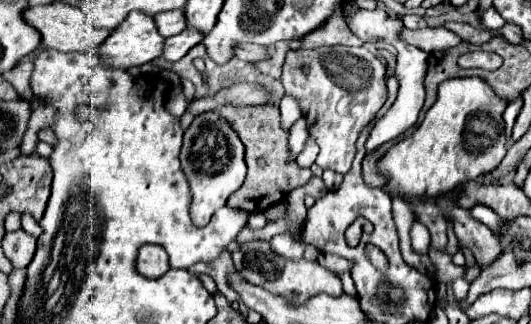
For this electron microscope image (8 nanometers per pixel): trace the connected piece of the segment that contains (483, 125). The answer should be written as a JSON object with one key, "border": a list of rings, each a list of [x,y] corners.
{"border":[[[477,76],[471,78],[451,78],[445,80],[439,86],[439,98],[431,106],[431,110],[425,114],[425,120],[419,124],[419,128],[399,142],[395,142],[387,154],[381,156],[377,162],[377,170],[387,178],[385,188],[387,192],[401,196],[401,198],[437,198],[453,188],[457,188],[463,182],[475,180],[479,174],[495,170],[507,152],[507,140],[505,140],[505,122],[503,122],[503,110],[507,102],[497,98],[493,90]]]}

